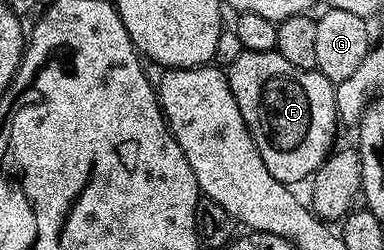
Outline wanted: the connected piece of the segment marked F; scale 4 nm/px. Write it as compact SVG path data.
M243 52L236 59L227 73L227 81L231 84L233 99L237 99L237 107L241 107L241 115L257 143L257 151L261 151L261 159L265 159L265 167L269 167L269 175L273 179L294 186L295 181L306 182L315 170L332 152L335 141L335 85L328 77L315 69L293 67L279 53Z

